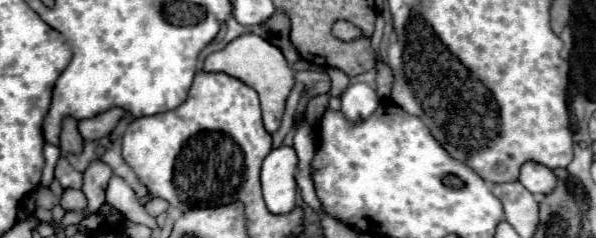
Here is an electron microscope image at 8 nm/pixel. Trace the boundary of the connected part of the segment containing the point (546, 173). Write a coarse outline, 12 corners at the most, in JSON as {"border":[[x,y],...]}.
{"border":[[525,162],[519,182],[533,194],[549,194],[557,186],[551,168]]}

